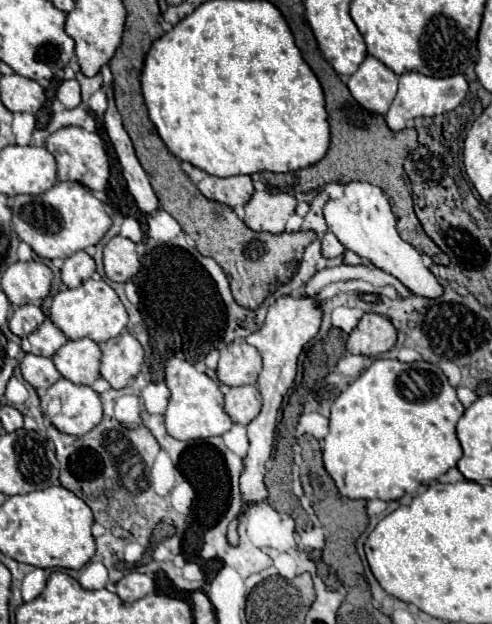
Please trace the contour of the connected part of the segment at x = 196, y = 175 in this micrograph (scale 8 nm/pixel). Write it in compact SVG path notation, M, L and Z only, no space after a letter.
M198 168L190 174L190 180L198 186L198 190L214 202L226 204L228 208L246 206L254 194L254 186L250 176L230 176L230 178L218 178L210 176Z

